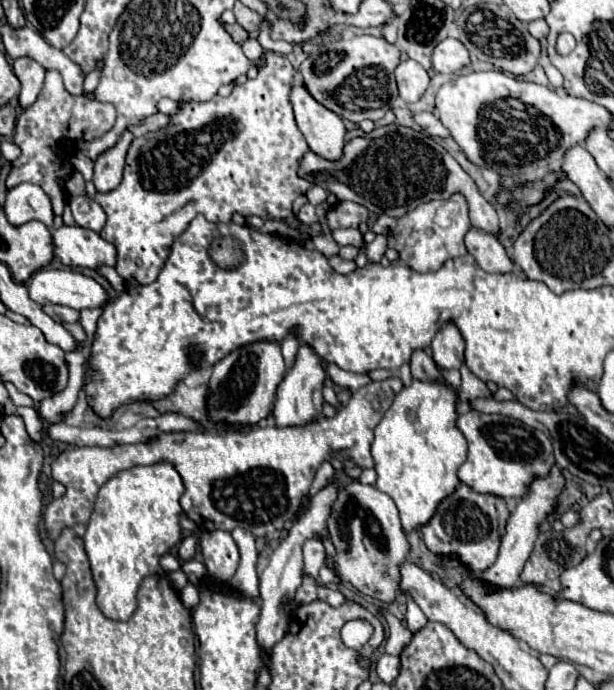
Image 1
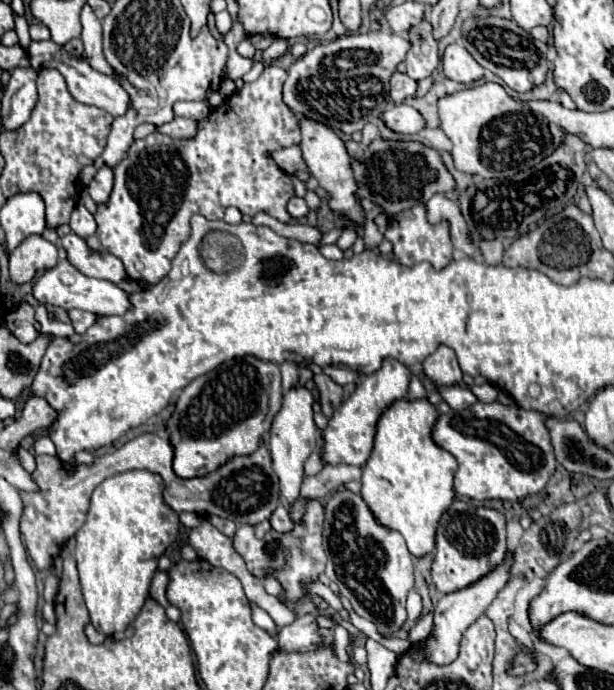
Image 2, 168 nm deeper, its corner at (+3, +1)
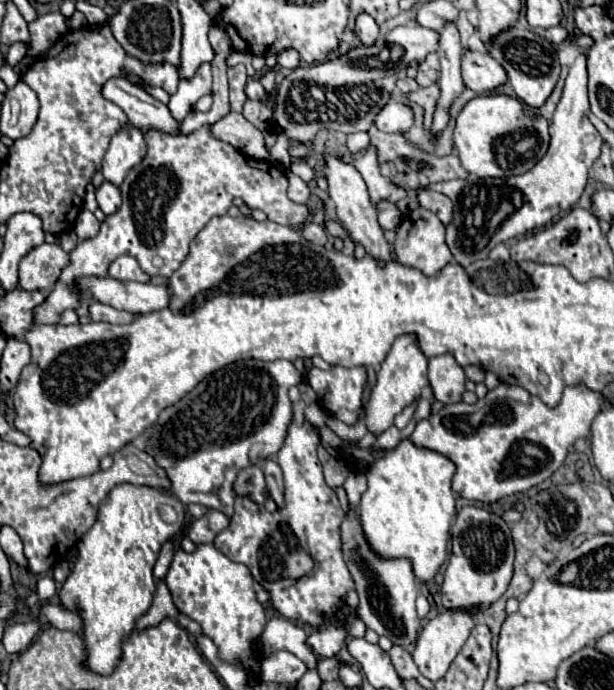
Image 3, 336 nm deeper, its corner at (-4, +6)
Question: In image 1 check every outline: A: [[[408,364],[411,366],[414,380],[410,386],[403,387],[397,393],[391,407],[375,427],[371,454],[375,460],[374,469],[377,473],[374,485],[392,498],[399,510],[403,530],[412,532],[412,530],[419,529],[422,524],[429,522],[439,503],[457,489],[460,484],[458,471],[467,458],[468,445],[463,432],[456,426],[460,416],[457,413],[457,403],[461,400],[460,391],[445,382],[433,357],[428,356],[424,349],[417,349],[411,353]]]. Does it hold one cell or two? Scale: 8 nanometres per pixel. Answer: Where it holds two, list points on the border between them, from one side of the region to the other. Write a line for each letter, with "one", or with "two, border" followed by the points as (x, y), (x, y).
A: two, border (414, 379), (429, 380), (444, 380)

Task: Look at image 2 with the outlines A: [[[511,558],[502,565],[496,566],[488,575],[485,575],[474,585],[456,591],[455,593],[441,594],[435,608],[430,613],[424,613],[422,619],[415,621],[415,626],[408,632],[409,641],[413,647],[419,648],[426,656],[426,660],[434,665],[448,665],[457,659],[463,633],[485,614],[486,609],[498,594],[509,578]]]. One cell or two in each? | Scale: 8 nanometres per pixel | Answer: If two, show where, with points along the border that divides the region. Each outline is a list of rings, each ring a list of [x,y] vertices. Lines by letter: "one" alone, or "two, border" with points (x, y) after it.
A: two, border (431, 611), (430, 631), (420, 640), (411, 642)

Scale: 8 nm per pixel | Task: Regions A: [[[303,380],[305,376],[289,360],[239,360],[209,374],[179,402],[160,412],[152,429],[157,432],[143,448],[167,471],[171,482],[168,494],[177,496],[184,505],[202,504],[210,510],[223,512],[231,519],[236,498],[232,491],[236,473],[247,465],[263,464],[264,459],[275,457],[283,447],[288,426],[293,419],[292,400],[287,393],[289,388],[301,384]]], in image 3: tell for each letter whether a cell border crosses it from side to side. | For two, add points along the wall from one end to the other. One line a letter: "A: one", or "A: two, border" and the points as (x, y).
A: one

